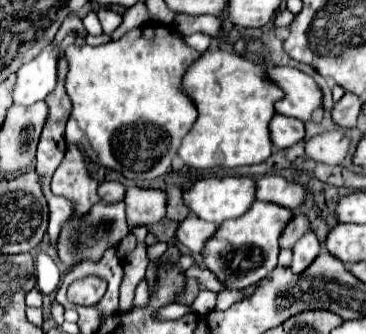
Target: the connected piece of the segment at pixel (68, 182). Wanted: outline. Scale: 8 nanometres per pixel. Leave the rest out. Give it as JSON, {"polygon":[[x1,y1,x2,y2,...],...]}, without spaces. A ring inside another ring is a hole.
{"polygon":[[70,145,62,165,56,169,52,177,52,191,74,201,76,211,72,217,80,217,88,213,94,203,100,201,96,189,98,183,88,175,84,155,76,145]]}

